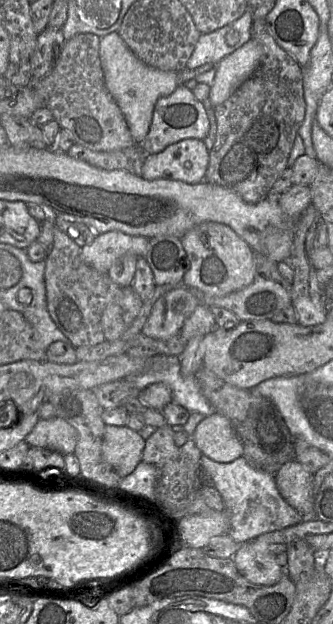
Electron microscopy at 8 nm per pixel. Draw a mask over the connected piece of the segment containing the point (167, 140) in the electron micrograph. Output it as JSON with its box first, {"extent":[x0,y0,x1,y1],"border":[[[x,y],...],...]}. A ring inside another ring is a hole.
{"extent":[139,85,209,154],"border":[[[179,85],[171,94],[158,99],[154,107],[149,131],[139,145],[145,154],[156,154],[181,140],[203,140],[208,132],[209,119],[203,103],[194,97],[190,89],[184,85]]]}

